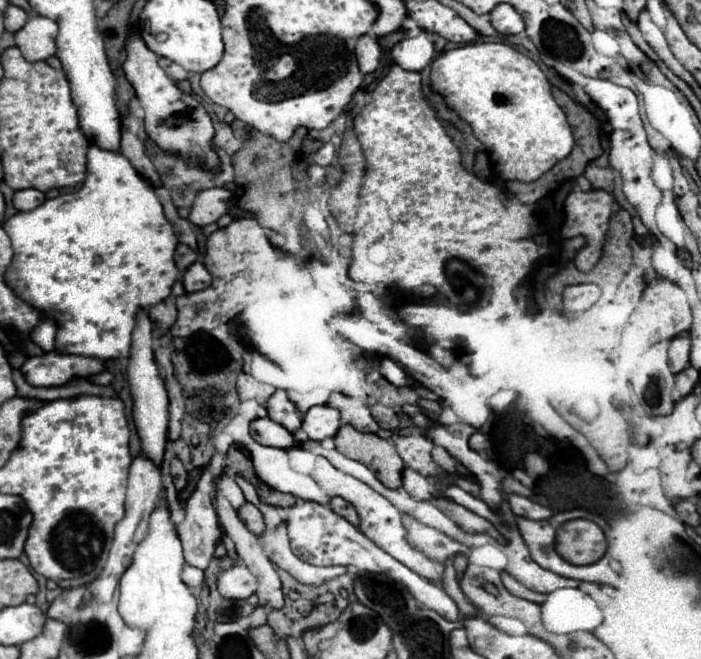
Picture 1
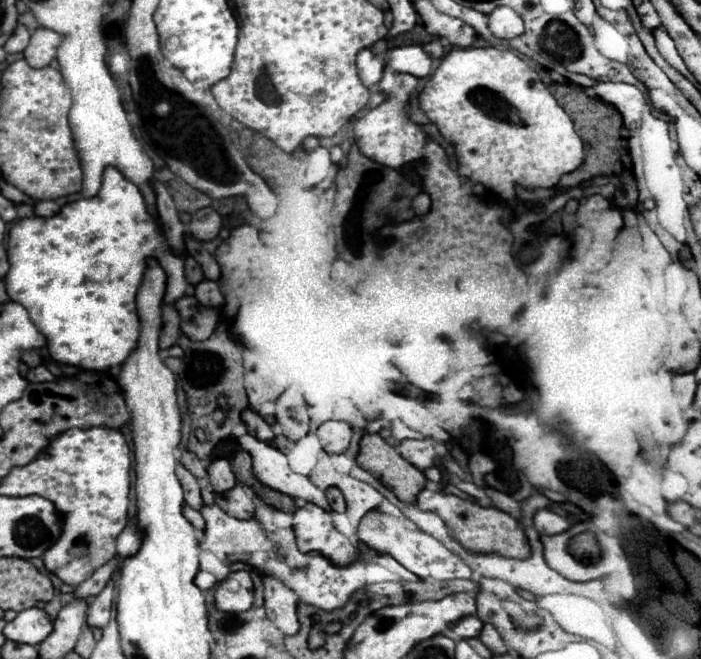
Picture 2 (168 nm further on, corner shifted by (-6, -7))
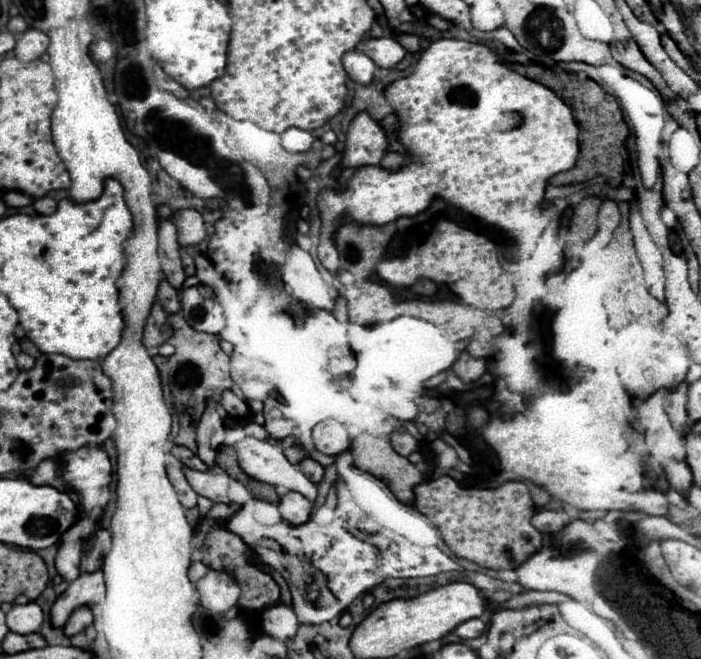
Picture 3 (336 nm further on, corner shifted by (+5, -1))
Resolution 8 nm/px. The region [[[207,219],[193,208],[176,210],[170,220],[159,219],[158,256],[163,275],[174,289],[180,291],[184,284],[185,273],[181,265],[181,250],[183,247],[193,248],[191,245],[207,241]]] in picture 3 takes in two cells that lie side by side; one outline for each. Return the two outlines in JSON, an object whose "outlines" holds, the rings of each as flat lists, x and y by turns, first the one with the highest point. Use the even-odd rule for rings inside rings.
{"outlines":[[[197,209,176,210,170,220,176,226,180,246,193,248,191,245,201,243,203,239,207,241,209,237,205,230,207,219]],[[161,218,158,223,158,234,158,256,163,275,174,289,180,291,186,279,181,265,183,247,179,244,176,226,171,220]]]}

